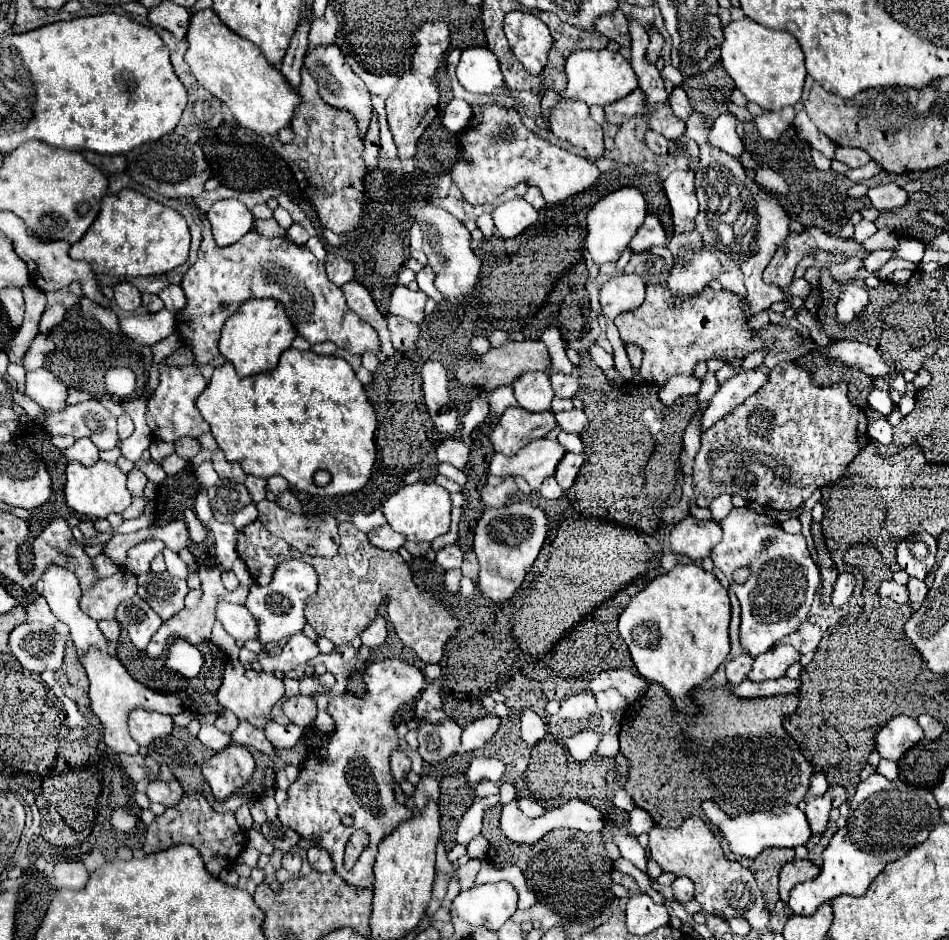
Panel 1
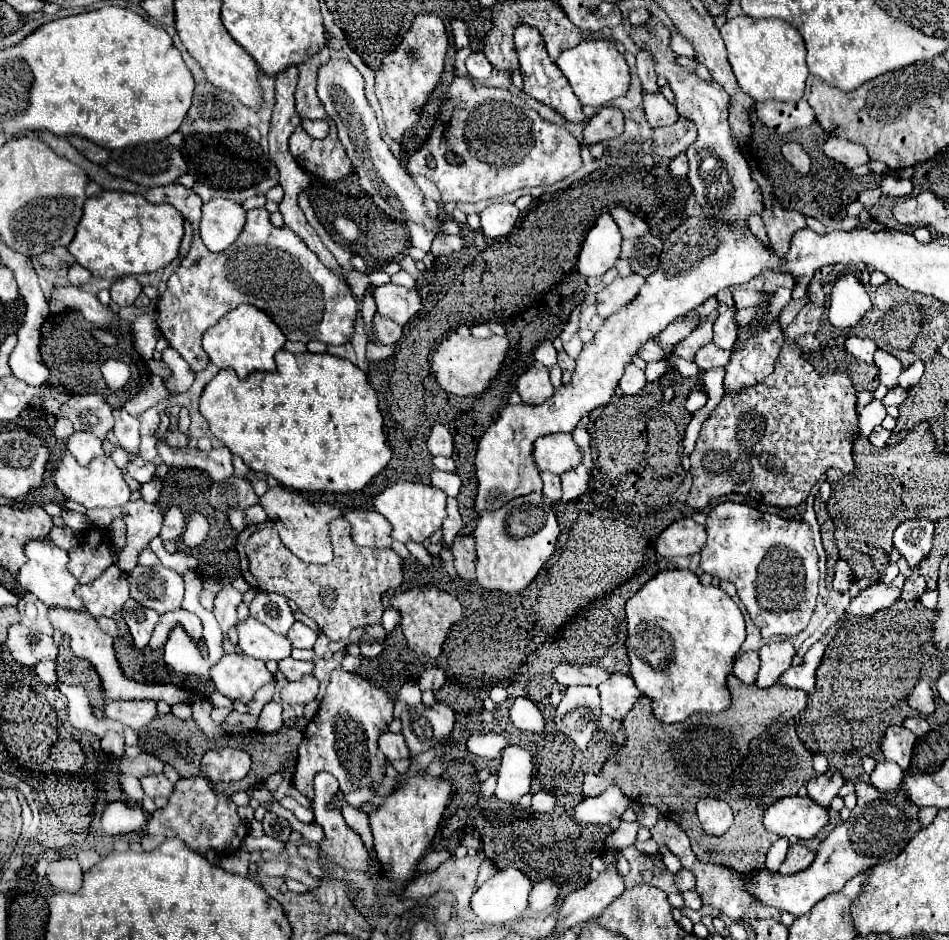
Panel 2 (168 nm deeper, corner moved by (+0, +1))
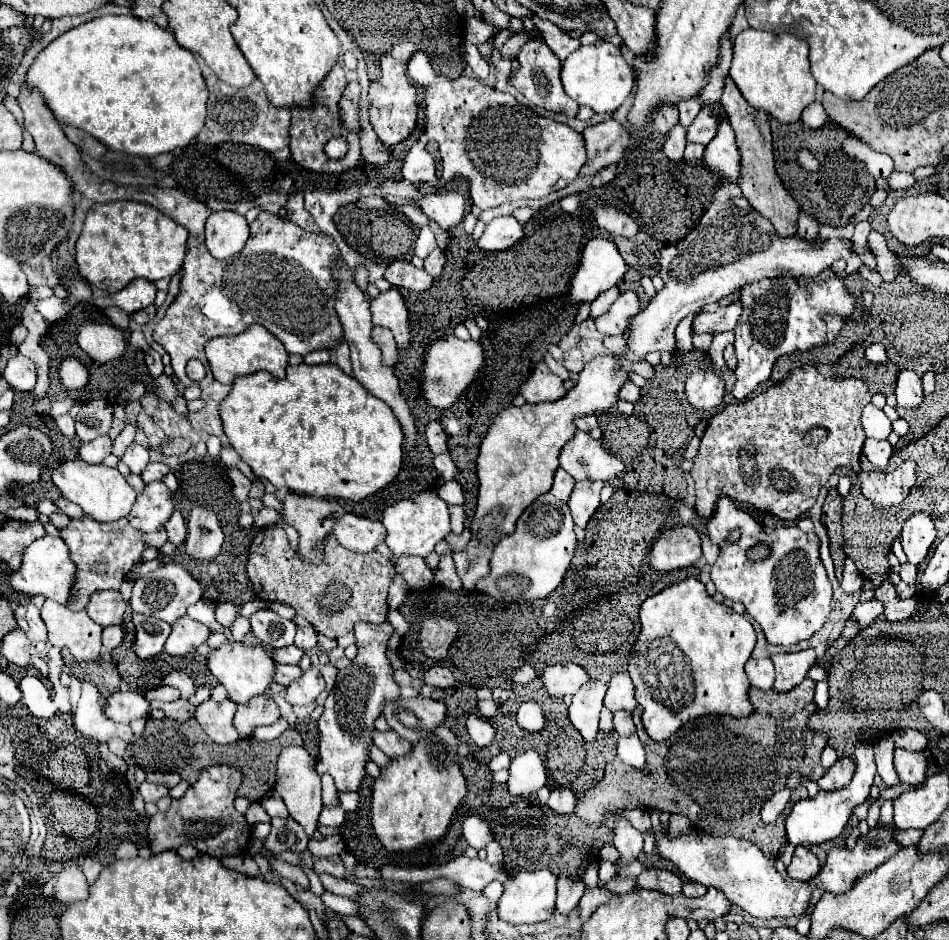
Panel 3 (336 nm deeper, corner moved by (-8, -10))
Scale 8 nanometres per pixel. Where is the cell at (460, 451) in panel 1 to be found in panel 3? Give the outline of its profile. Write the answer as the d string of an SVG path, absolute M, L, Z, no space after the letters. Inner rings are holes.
M430 421L426 425L426 443L428 443L428 447L430 447L430 451L434 455L448 451L446 433L444 433L444 429L442 429L442 425L438 421Z

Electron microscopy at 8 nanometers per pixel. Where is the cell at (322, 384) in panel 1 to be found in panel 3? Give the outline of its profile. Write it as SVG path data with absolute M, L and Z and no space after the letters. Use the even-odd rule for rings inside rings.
M290 365L288 375L280 381L268 371L238 377L220 405L220 417L224 433L242 461L276 489L288 487L300 495L362 501L378 489L384 489L402 467L404 435L392 409L336 365Z

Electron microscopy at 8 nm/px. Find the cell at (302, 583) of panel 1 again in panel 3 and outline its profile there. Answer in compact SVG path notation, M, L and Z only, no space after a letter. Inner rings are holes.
M270 609L256 611L250 617L250 625L252 625L254 637L260 639L264 645L270 645L276 649L276 647L288 647L294 643L296 625L290 619L282 619Z

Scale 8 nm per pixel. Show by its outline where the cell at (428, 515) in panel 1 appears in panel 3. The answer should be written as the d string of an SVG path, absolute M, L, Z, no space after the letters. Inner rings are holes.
M424 491L386 507L382 513L382 525L388 531L386 545L390 547L394 557L404 557L404 555L428 557L434 551L436 543L440 543L450 533L450 513L448 505L438 495Z

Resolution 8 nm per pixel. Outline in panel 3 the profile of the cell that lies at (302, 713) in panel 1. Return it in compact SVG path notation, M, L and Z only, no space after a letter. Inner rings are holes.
M312 665L304 671L296 683L290 683L286 687L286 701L292 705L308 705L316 701L316 697L324 691L324 677L322 673Z

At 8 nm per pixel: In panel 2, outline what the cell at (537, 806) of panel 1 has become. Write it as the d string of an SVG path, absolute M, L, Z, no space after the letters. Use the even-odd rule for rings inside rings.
M538 790L538 792L530 792L532 794L532 808L536 812L550 812L554 808L554 794L548 790Z

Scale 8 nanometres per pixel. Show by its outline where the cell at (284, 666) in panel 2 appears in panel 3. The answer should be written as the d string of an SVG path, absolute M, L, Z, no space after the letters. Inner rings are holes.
M276 663L276 671L274 671L274 681L280 683L280 685L288 685L292 683L294 679L298 679L302 675L302 669L298 665L282 665L282 663Z

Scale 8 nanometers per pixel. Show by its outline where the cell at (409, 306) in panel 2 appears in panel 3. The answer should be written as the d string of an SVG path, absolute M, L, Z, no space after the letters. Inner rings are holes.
M398 289L382 291L376 299L370 301L372 323L386 327L394 333L398 347L408 347L410 343L410 311L406 307L404 297Z

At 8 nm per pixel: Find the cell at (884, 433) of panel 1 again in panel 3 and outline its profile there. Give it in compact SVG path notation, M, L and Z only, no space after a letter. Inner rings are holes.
M866 439L866 443L864 443L864 455L866 455L866 459L874 467L886 469L888 467L888 459L892 455L892 445L888 441L872 441L872 439Z

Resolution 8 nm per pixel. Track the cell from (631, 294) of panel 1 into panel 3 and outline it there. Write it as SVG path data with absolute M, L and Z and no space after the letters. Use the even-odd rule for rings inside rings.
M624 291L614 303L612 307L594 319L596 323L596 329L602 333L602 335L614 336L622 335L626 331L626 327L632 317L640 311L640 303L638 303L638 297L634 291Z

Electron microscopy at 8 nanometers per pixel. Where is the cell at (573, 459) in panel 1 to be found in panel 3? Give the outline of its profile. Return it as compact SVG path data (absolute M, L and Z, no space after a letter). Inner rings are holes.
M615 477L608 481L578 481L572 495L570 495L570 511L574 517L574 523L582 529L586 529L590 517L600 505L600 489L605 485L613 485L615 488L622 487L622 481Z

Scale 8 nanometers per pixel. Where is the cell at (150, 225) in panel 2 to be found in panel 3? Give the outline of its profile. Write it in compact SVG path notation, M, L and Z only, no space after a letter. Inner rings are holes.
M94 203L76 241L78 271L92 287L104 293L116 293L138 277L148 281L172 277L182 267L186 239L188 231L182 225L146 203Z

